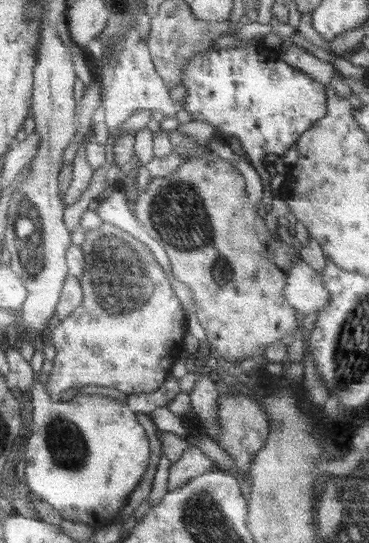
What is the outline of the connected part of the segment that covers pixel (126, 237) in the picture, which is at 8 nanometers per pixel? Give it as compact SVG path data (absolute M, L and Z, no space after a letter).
M104 222L103 225L96 230L86 229L86 237L82 247L85 250L87 258L86 272L83 274L82 278L85 290L84 305L80 306L80 308L74 312L74 315L62 321L60 325L53 330L53 342L57 350L57 356L53 358L55 369L47 376L47 378L44 378L48 394L51 394L52 398L56 401L60 401L62 394L67 390L78 389L79 387L90 385L117 389L126 395L156 392L166 380L168 380L168 376L172 375L174 364L179 362L180 354L185 351L184 339L186 338L186 334L189 334L190 332L188 312L181 302L181 298L176 292L173 282L168 280L168 274L164 272L162 264L156 260L154 252L148 248L148 245L145 242L132 236L131 232L128 232L123 228L118 228L118 226L111 222Z

